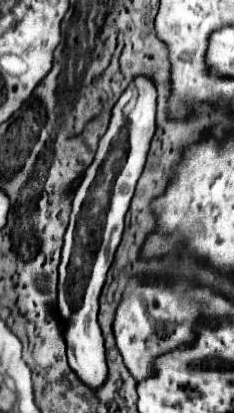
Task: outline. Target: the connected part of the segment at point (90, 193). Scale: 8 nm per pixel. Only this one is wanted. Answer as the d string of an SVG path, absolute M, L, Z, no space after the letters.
M137 77L113 107L107 133L99 141L97 155L73 195L71 221L65 231L65 245L59 265L59 299L57 313L63 321L63 337L67 343L69 367L89 387L99 387L107 377L105 345L97 323L99 295L107 271L113 263L115 249L121 241L123 219L129 209L135 183L143 171L151 137L155 133L155 101L153 81Z

